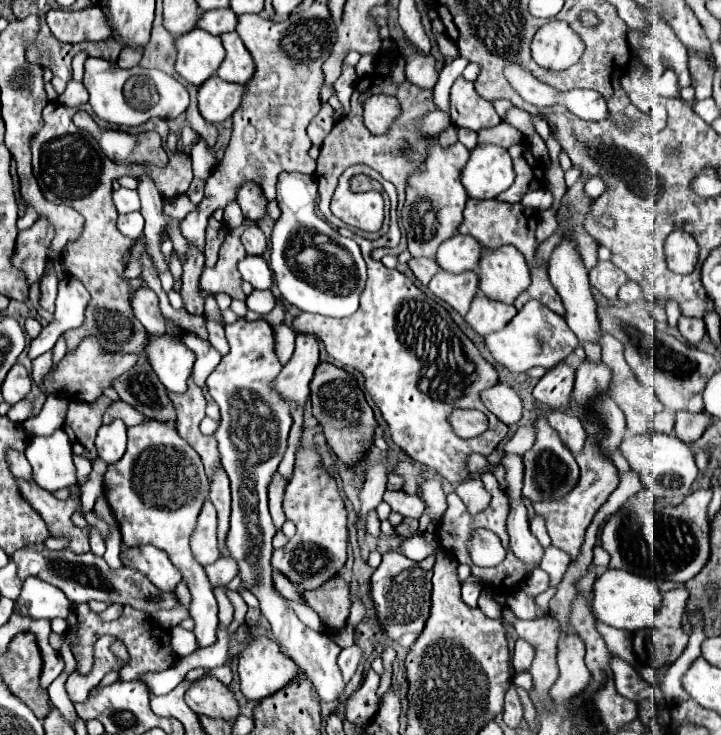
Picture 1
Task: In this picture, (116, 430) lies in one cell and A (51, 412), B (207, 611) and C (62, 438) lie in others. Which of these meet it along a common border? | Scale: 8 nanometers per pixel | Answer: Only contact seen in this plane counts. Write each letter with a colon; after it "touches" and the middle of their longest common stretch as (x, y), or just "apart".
A: apart
B: touches (125, 450)
C: apart

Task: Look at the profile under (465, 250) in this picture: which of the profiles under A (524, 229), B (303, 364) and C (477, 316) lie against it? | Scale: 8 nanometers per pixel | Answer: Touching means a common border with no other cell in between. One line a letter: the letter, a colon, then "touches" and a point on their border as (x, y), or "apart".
A: touches (472, 236)
B: apart
C: apart

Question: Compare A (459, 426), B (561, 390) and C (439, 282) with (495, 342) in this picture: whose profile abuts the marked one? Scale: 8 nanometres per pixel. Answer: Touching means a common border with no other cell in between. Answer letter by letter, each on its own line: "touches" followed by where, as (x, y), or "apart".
A: apart
B: touches (555, 365)
C: apart

